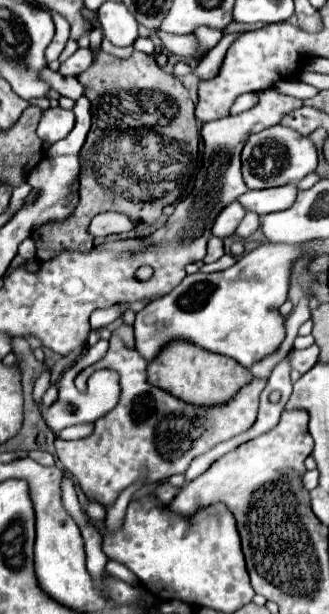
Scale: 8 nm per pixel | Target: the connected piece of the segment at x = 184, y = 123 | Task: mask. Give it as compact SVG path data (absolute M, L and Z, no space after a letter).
M98 52L88 70L78 76L78 82L86 86L86 98L90 100L92 112L92 128L88 138L80 150L80 202L72 216L62 222L48 222L46 226L36 228L32 232L32 240L36 242L38 260L50 260L62 250L80 250L88 252L92 248L92 238L88 234L88 226L92 218L106 210L116 210L128 214L134 222L152 224L162 208L174 204L180 198L188 178L192 176L192 168L196 168L198 158L198 124L194 118L194 102L190 100L184 84L162 70L150 54L134 52L130 58L120 60L112 54Z

